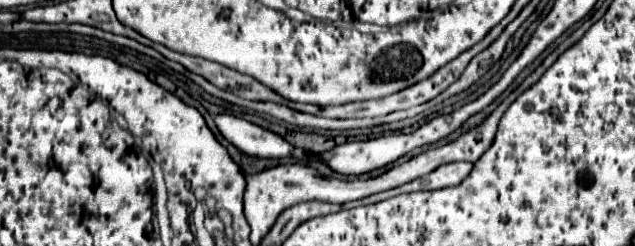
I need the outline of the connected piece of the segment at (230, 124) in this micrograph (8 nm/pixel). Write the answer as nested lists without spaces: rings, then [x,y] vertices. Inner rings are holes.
[[[216,115],[214,121],[226,141],[250,157],[282,159],[290,155],[290,143],[268,129],[232,115]]]

